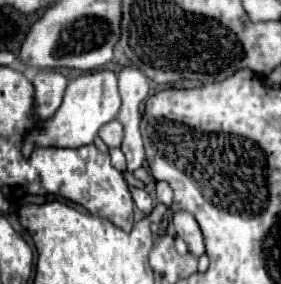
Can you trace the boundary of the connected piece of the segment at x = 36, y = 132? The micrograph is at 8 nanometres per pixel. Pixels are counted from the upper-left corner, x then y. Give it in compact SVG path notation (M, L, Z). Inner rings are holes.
M113 71L89 73L69 81L61 107L47 121L39 121L23 137L23 155L29 155L35 147L83 147L93 143L97 131L107 121L115 119L121 107L121 97L117 91L117 75Z

